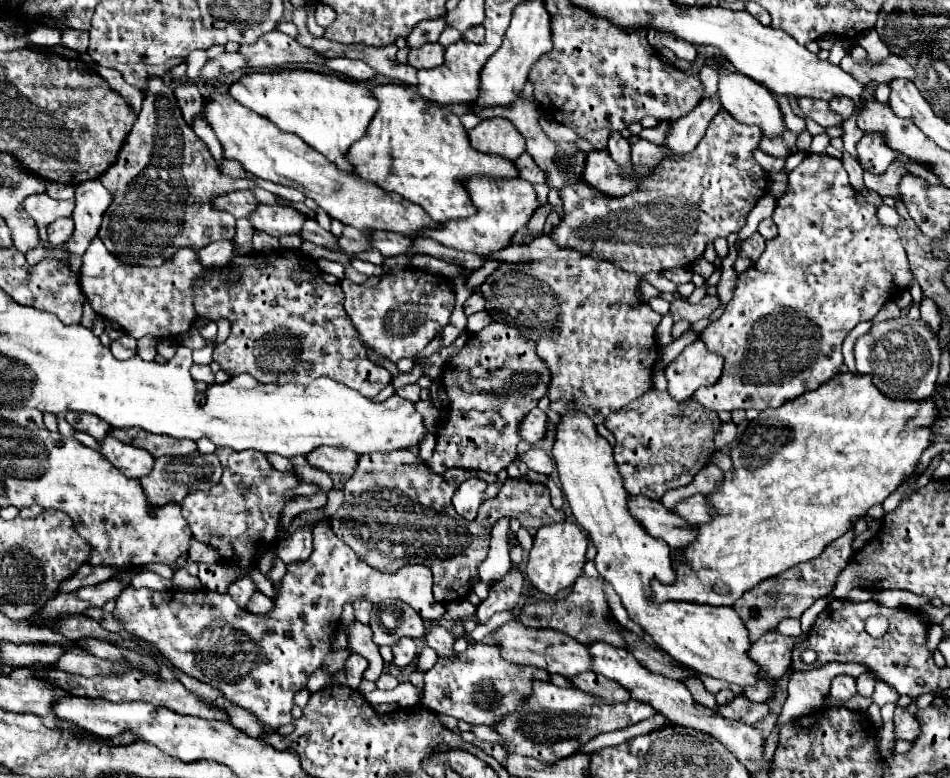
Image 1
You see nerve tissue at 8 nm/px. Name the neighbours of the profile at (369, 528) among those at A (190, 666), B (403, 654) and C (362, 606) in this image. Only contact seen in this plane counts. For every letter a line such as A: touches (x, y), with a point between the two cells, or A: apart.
A: touches (388, 572)
B: apart
C: apart

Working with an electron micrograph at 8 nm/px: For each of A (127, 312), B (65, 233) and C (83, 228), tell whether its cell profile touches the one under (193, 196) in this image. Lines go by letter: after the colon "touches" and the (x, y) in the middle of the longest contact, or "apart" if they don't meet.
A: touches (138, 264)
B: apart
C: touches (108, 206)

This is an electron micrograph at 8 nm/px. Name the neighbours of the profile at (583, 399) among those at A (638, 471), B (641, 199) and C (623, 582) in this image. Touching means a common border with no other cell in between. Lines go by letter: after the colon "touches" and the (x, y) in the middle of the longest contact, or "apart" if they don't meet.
A: touches (626, 405)
B: touches (613, 264)
C: touches (581, 414)

